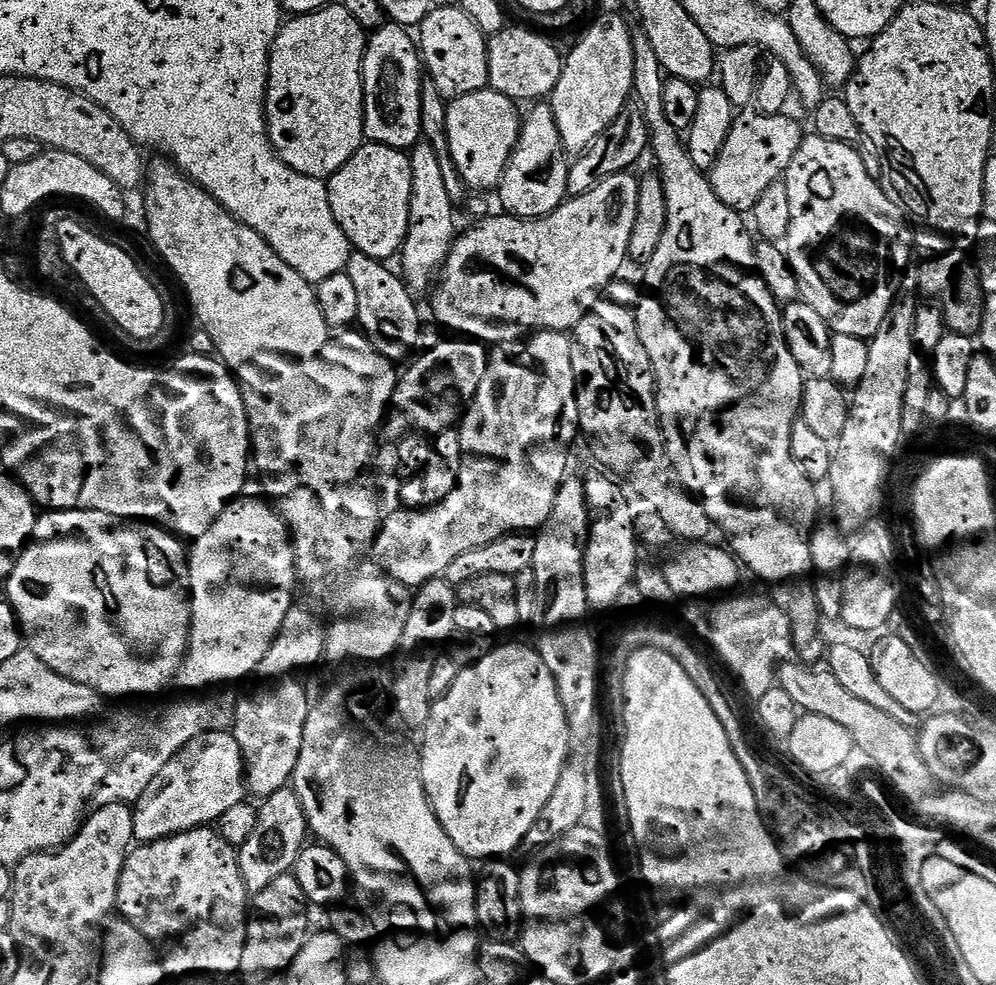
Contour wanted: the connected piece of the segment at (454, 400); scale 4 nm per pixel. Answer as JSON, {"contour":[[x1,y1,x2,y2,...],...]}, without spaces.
{"contour":[[475,338,452,339,456,340,444,340,429,352,421,351,421,356,407,365,409,368,397,379,383,435,385,432,404,438,409,434,439,434,449,431,461,419,466,401,476,393,482,374,486,374,490,352]]}

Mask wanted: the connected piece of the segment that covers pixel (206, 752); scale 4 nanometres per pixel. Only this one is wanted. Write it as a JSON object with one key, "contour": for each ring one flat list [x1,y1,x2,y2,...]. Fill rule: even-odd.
{"contour":[[224,729,191,739,154,776,133,805,135,841,152,843,190,829,217,823,222,814,247,797,244,755,235,735]]}

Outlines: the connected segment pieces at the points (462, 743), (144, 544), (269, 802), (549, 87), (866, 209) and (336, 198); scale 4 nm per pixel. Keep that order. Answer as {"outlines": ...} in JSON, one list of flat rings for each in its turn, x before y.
{"outlines":[[[504,644,501,648,495,648,485,652,482,659,471,661,467,666,461,667,458,678,454,678,454,686,450,686,450,690,446,690,446,694,442,694,442,698,438,698,433,703,428,721,425,722,422,729,424,741,418,744,420,777,424,783,430,806,434,810,438,822,442,822,442,830,446,830,450,842,454,842,454,846,458,846,460,853,472,862,477,862,476,860,488,862,493,858,508,858,511,857,510,854,515,848,519,849,523,845,530,826,534,826,538,814,542,814,542,806,546,806,550,794,554,794,554,786,558,786,564,773,564,766,570,760,570,756,568,756,568,740,570,741,568,719,562,710,562,702,558,698,554,678,550,674,550,670,546,670,546,664,536,653,535,647,528,645,527,648,524,644]],[[75,508,74,510,48,510,37,515,34,526,34,540,29,543,16,558,14,570,6,581,6,595,16,614,23,635,30,641,30,650,41,660,47,660,50,670,62,674,79,684,89,684,101,696,144,696,147,692,156,692,168,683,173,683,184,662,184,654,188,650,188,635,192,632,192,605,188,587,188,561,186,548,173,533,152,522,129,522,119,516,102,514,98,510]],[[286,787,263,797,257,814,257,825,250,838,238,848,242,882,248,887,249,893,261,892,274,878,289,875,295,869,298,854,305,848,309,836,308,819,295,790]],[[505,26,496,36,488,41,488,82,492,91,498,94,506,94,506,98,523,102,523,100,532,100,531,102,544,102,549,99,558,86,558,78,562,78,565,57,559,50,551,44,547,35,539,31,528,28,512,28]],[[815,134,805,135,798,146,798,154,794,154,782,179,790,198,786,251,800,283,803,303,818,310,818,315,828,323,833,333,871,340,874,334,878,334,878,326,882,326,882,318,886,318,894,302,898,281,909,267,912,248,914,252,914,236,908,233,909,221,905,213,887,191,884,193,880,189,881,181,868,173,862,158,853,148]],[[365,142,335,174,328,177,330,210,355,251,388,262,392,255,393,259,403,249,412,197,411,161,407,151]]]}

